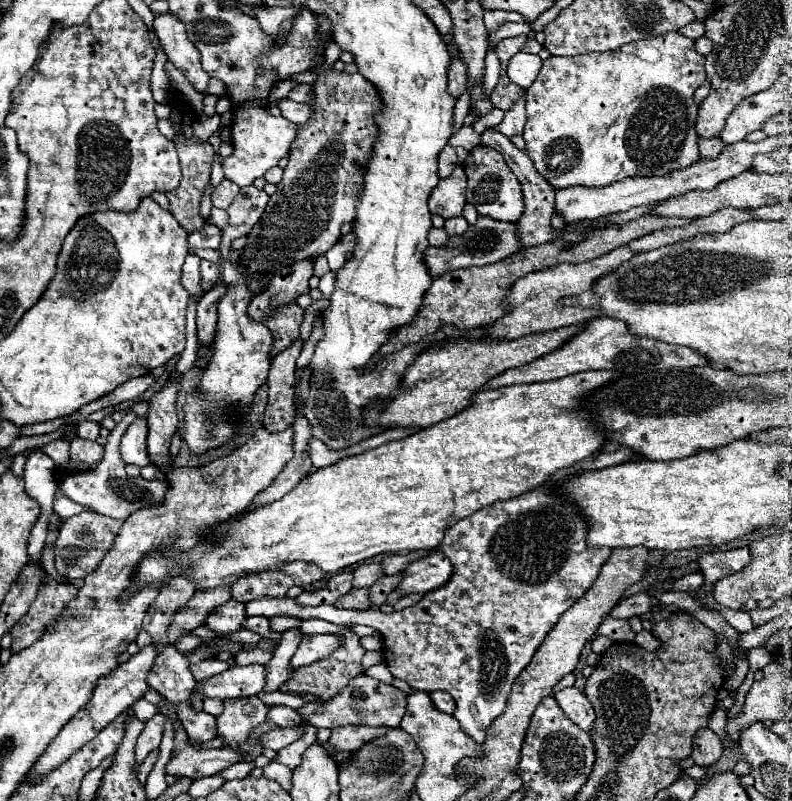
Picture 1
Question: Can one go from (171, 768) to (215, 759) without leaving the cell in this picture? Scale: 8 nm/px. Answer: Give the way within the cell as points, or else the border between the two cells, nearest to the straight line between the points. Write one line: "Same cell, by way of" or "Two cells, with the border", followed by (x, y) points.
Same cell, by way of (194, 759)

